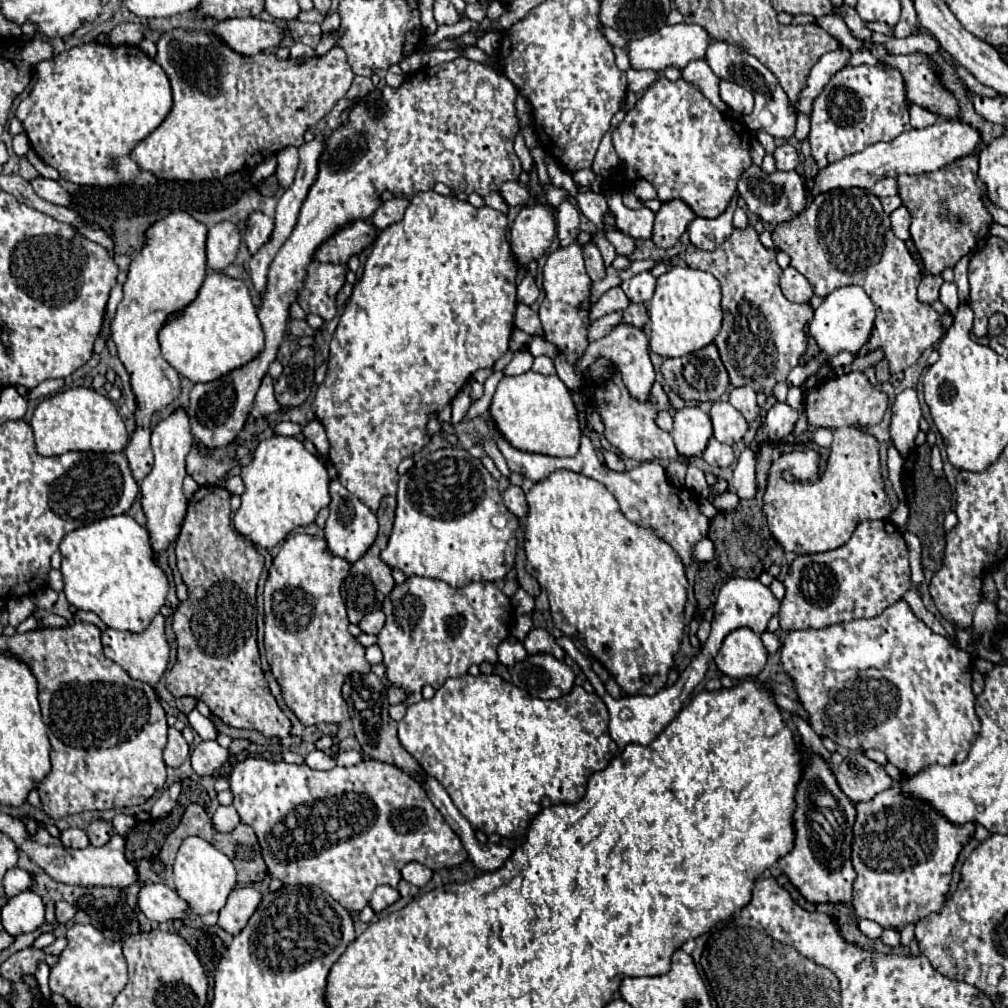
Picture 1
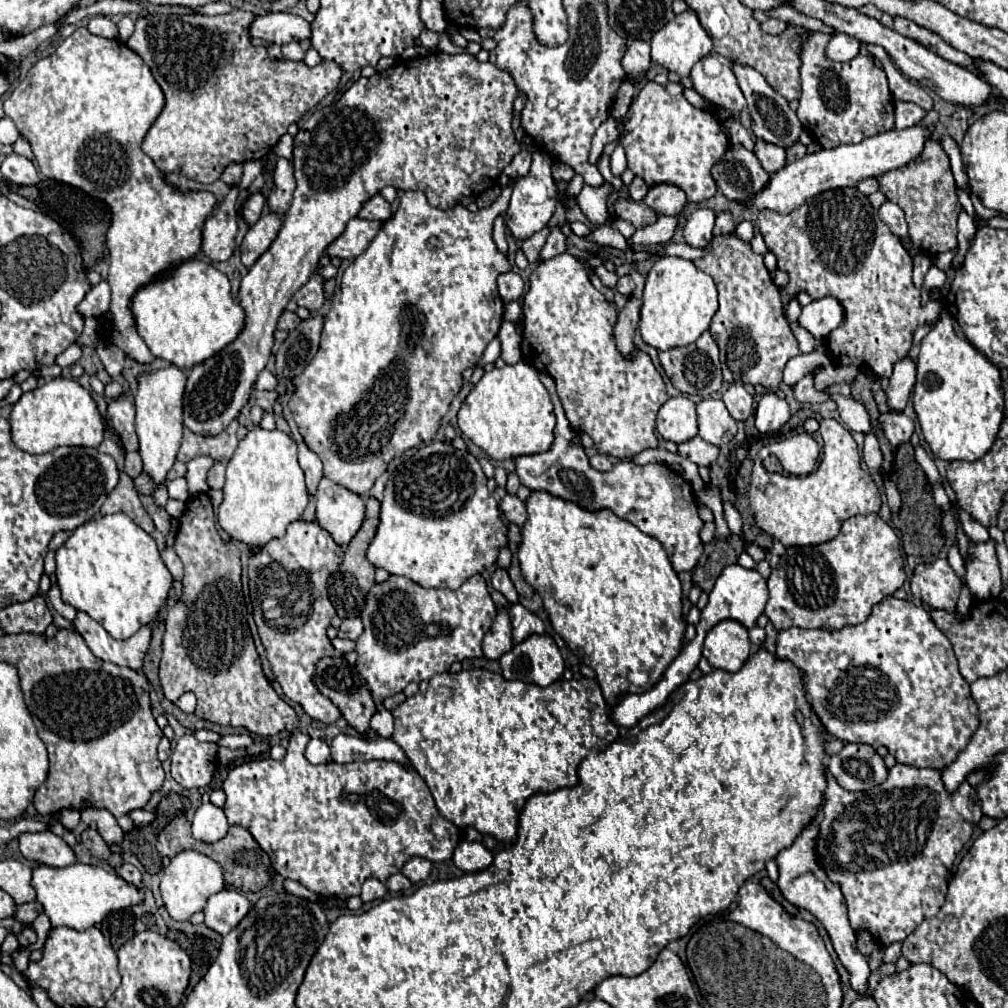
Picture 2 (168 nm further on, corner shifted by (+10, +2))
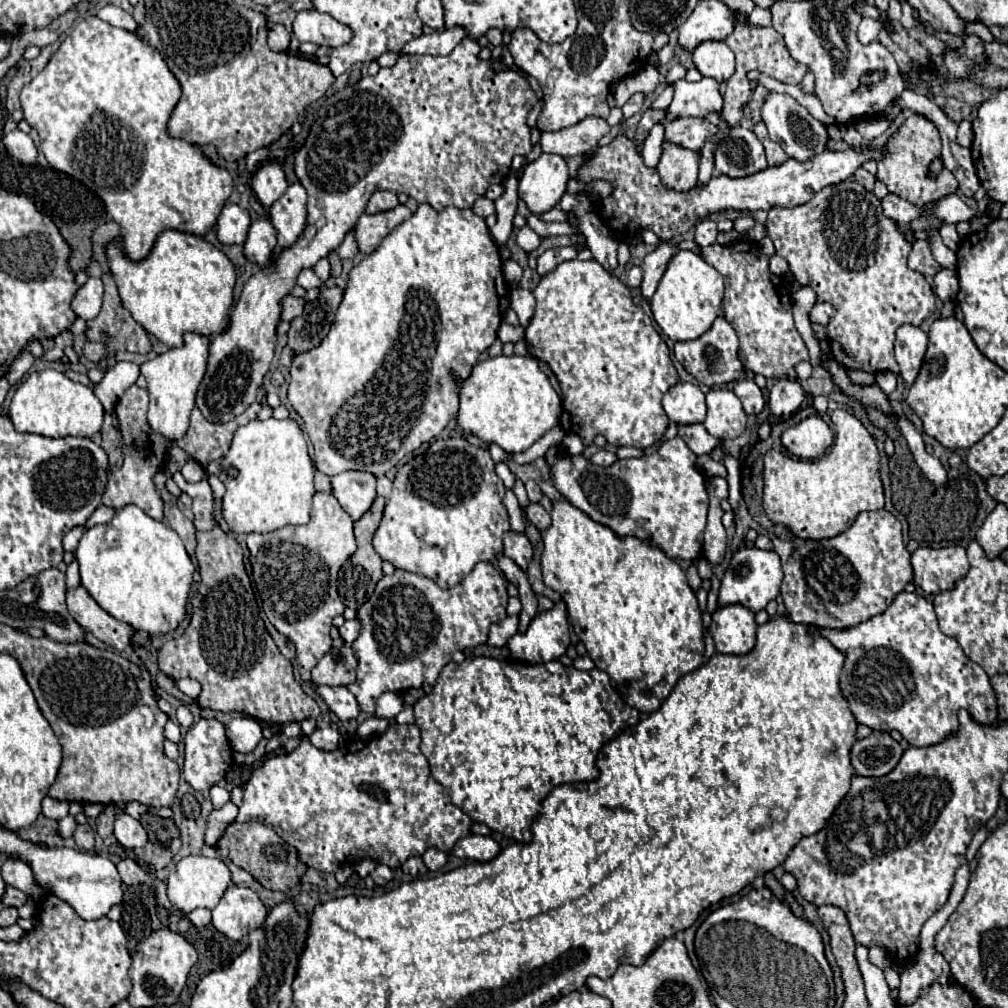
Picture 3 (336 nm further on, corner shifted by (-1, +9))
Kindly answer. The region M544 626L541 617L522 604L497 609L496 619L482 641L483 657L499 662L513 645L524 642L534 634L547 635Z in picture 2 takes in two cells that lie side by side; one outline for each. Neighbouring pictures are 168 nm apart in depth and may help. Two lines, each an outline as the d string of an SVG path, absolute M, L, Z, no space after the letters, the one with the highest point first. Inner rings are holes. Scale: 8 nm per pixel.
M522 604L509 605L513 645L520 644L528 637L539 634L547 635L544 622L536 613L530 612Z
M504 606L497 609L496 619L493 620L490 631L484 635L483 657L497 663L500 658L504 657L504 654L512 650L512 647L513 637L509 607Z

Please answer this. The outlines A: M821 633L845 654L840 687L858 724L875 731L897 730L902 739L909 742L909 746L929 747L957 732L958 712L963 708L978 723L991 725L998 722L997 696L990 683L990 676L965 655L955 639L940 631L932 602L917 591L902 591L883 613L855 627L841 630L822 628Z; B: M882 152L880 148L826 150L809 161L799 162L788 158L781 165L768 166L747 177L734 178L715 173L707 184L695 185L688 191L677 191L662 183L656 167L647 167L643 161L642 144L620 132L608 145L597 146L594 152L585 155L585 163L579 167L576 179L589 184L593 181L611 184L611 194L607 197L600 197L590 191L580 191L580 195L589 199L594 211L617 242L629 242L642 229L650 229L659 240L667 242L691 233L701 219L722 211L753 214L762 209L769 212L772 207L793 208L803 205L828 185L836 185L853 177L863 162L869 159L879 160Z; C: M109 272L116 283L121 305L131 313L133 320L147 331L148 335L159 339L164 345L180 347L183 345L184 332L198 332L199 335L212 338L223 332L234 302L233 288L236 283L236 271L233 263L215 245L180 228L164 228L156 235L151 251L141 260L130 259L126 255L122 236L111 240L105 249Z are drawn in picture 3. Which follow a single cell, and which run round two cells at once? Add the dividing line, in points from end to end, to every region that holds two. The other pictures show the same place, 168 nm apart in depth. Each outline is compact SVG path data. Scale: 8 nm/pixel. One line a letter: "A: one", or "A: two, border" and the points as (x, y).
A: one
B: one
C: one

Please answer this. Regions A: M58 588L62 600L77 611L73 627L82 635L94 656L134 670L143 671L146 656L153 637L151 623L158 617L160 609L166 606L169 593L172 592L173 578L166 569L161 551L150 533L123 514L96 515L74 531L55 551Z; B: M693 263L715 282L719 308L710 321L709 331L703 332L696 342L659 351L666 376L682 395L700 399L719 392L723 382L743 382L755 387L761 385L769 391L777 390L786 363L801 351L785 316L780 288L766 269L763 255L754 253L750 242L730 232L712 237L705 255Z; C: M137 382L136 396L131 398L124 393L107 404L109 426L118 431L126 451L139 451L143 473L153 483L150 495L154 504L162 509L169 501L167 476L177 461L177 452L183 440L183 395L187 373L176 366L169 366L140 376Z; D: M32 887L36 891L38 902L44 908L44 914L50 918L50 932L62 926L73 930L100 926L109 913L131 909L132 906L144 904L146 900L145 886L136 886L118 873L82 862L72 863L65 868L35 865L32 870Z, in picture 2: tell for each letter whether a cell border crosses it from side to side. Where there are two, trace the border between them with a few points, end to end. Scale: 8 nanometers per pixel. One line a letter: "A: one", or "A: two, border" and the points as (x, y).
A: two, border (77, 611), (85, 611), (116, 639), (125, 639), (142, 625), (150, 624)
B: two, border (709, 330), (709, 334), (718, 349), (718, 359), (723, 381)
C: two, border (132, 398), (135, 409), (134, 430), (139, 450)
D: one

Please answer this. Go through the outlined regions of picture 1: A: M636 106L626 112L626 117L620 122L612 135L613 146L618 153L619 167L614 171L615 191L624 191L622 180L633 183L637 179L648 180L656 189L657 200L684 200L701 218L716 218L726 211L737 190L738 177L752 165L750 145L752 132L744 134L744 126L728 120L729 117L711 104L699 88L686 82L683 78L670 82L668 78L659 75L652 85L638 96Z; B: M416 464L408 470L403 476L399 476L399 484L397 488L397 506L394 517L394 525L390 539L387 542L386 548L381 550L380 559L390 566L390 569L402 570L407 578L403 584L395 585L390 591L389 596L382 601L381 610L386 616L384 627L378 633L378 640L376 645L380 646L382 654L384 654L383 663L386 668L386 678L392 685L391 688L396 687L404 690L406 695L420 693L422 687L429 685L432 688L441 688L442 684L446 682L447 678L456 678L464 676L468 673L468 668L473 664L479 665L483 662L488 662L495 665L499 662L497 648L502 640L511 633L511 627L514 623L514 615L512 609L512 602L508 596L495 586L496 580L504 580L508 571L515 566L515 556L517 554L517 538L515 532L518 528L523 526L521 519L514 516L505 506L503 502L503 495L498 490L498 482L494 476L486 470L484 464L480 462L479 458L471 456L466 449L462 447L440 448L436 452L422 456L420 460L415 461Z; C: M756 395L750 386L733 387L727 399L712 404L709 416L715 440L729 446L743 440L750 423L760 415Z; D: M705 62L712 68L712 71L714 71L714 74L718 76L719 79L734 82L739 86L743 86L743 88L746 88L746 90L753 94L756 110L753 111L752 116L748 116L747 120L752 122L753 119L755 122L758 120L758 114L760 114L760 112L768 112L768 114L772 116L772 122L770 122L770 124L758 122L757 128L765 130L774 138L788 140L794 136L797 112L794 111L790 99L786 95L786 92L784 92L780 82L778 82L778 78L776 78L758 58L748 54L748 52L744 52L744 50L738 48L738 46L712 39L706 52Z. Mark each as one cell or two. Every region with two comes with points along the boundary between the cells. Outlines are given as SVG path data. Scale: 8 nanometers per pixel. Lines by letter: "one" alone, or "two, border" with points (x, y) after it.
A: one
B: two, border (407, 577), (419, 575), (441, 579), (453, 587), (462, 587), (471, 581), (493, 582)
C: two, border (727, 399), (738, 412), (749, 424)
D: one

